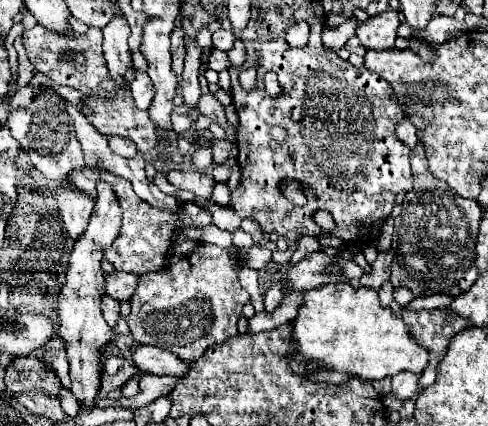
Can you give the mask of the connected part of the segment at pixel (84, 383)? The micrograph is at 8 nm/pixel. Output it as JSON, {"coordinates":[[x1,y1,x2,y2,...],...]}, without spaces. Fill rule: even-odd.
{"coordinates":[[98,181,98,199,94,205,92,219,84,235,76,241,70,253,66,283,62,285,58,295,58,323,60,323,58,337,64,341,64,351,70,363,70,377,72,377,70,391,78,399,80,409,96,407,96,397,102,377,102,353,112,339,112,329,106,325,100,313,100,297,104,295,104,277,100,261,104,257,102,249,110,245,120,231,120,219,122,219,122,209,120,203,116,201,112,185,106,181]]}

